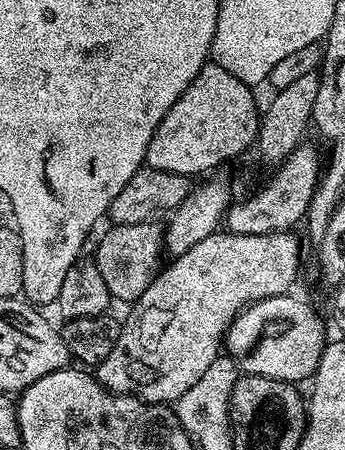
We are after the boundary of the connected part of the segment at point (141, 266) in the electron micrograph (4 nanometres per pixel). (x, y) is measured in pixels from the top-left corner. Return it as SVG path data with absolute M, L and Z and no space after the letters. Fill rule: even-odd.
M156 223L112 225L101 235L94 260L98 271L102 271L102 279L106 279L106 287L112 292L113 298L117 302L134 303L160 272L160 256L163 258L165 253L164 229L156 226Z

